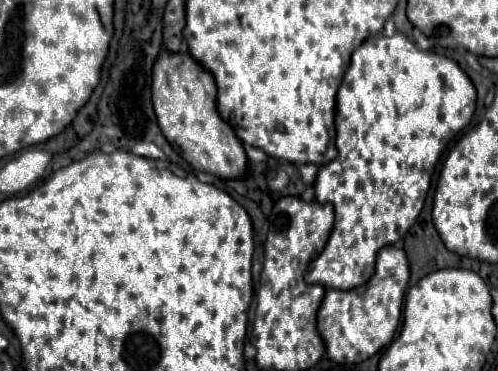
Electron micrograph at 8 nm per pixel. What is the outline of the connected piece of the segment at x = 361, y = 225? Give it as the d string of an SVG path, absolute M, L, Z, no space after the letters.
M381 33L371 35L367 41L363 41L363 45L359 49L353 51L351 65L349 65L349 69L343 77L343 83L337 91L335 127L337 127L337 151L339 151L339 155L331 163L327 163L319 169L319 175L317 175L317 181L315 181L315 199L321 201L321 203L329 201L335 207L335 227L331 231L331 237L329 237L323 253L311 263L309 271L305 273L307 283L319 283L325 289L343 289L343 291L347 291L347 289L361 287L371 279L373 269L375 269L375 257L377 257L379 249L401 241L405 237L405 233L409 231L409 227L419 217L419 213L423 209L423 203L425 203L425 197L427 197L427 191L431 187L431 175L435 171L435 165L437 165L441 153L445 151L445 147L453 141L453 137L469 125L469 121L473 117L473 111L475 111L475 99L477 99L477 91L475 91L471 79L465 75L465 71L453 59L441 57L441 55L435 55L435 53L429 53L429 51L421 51L403 33L395 33L393 37L385 37Z

